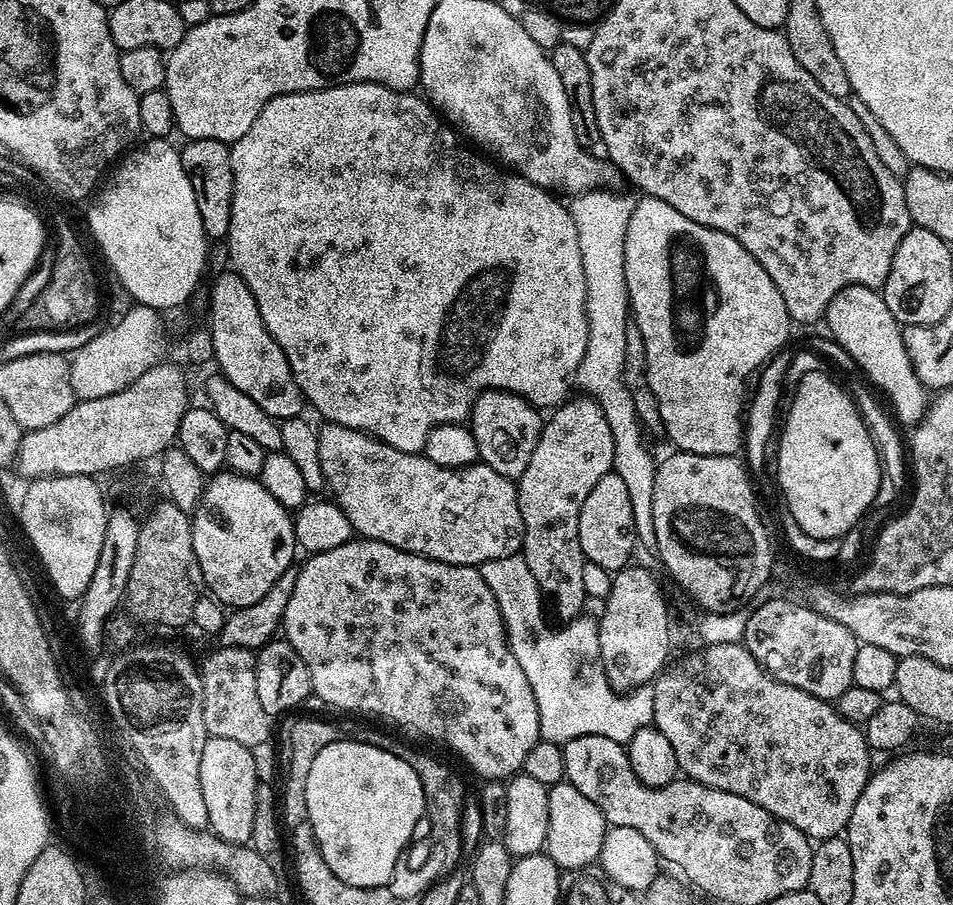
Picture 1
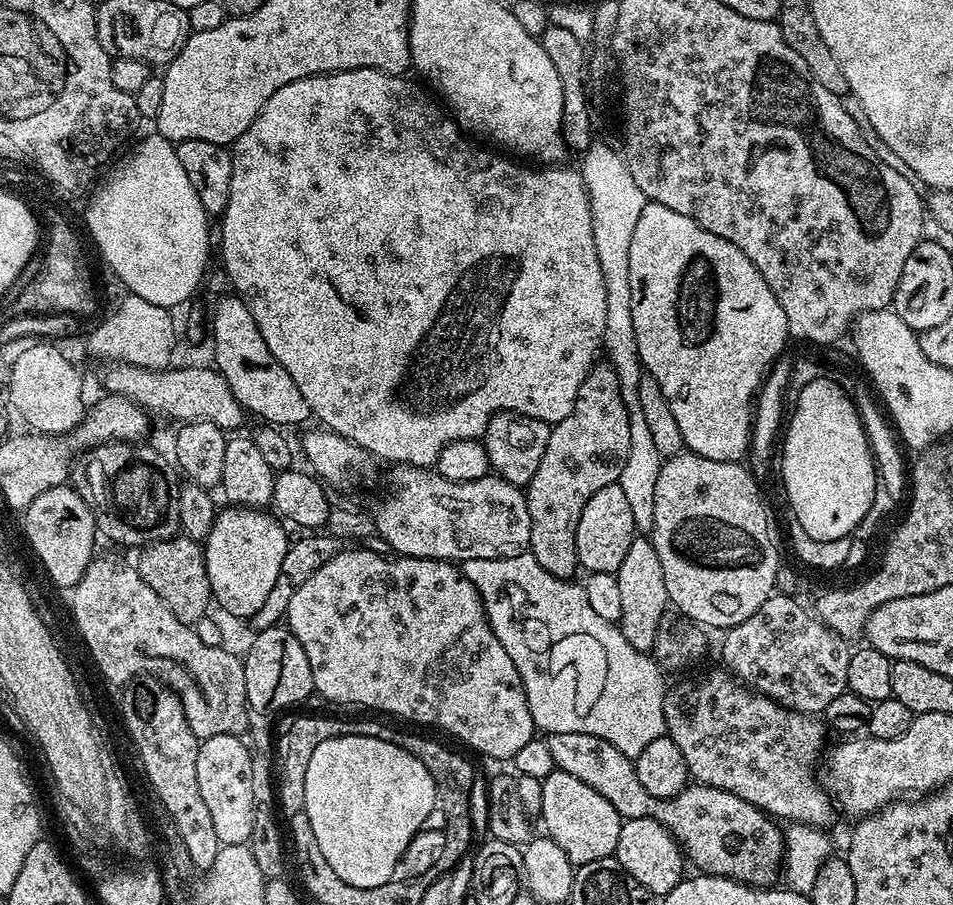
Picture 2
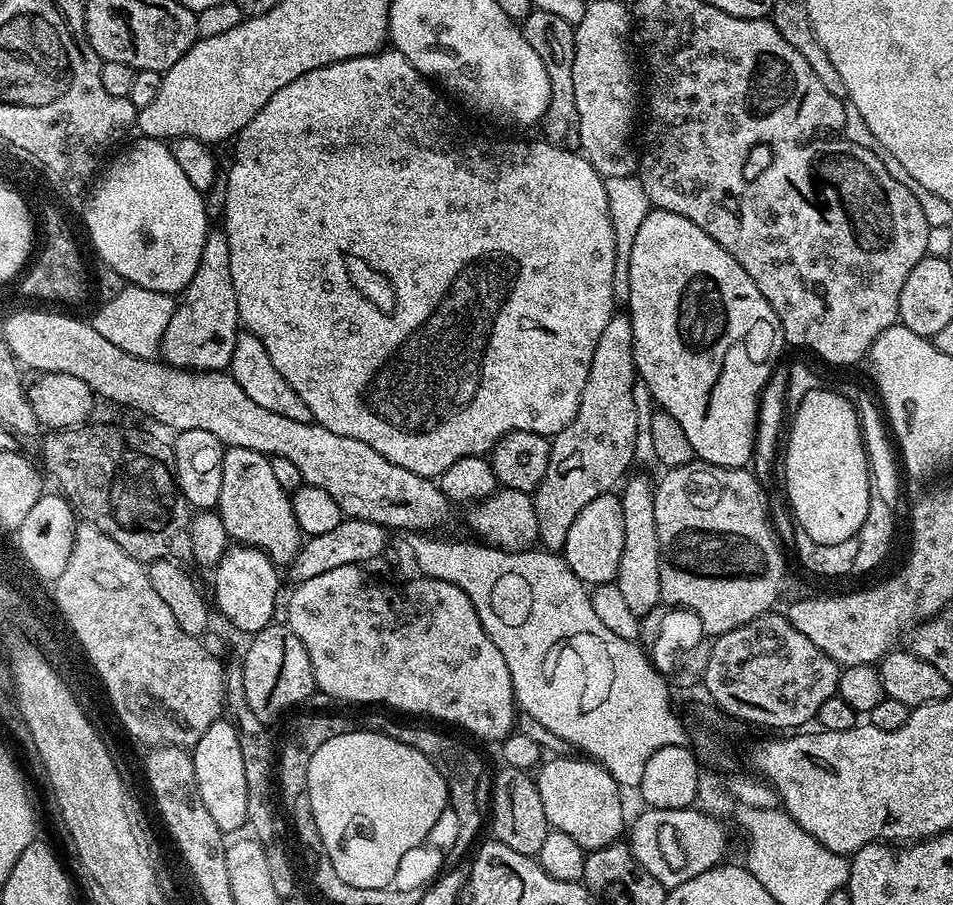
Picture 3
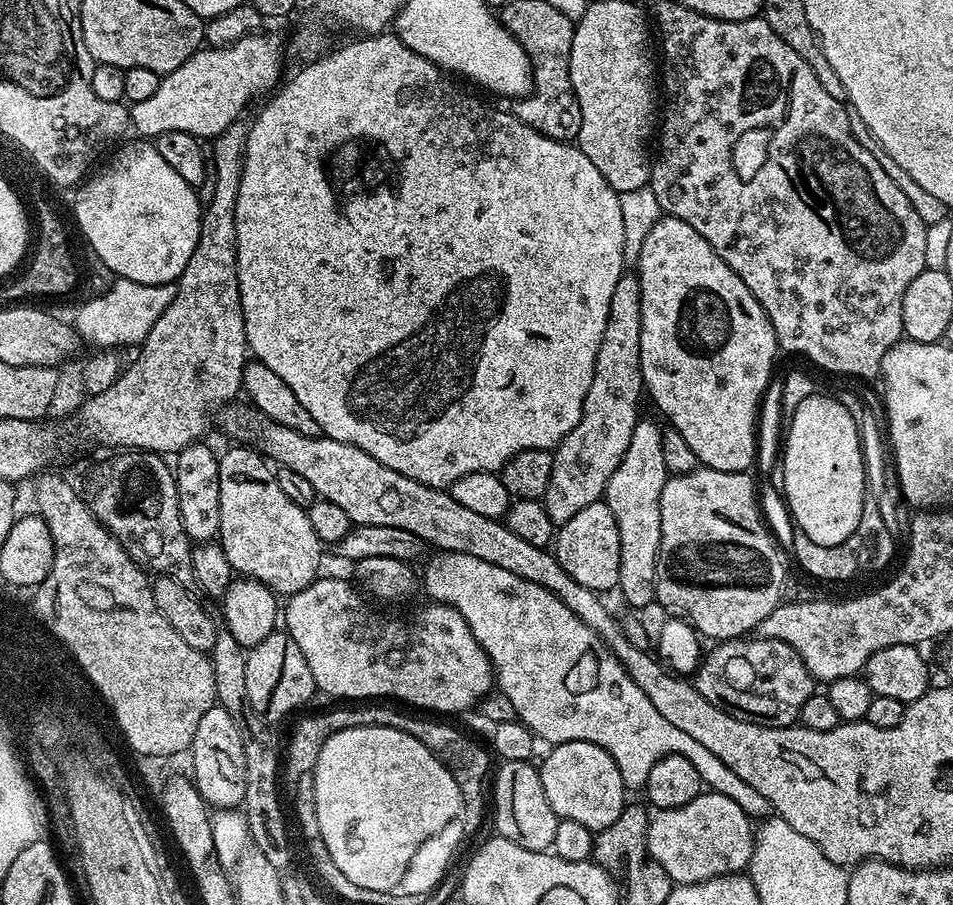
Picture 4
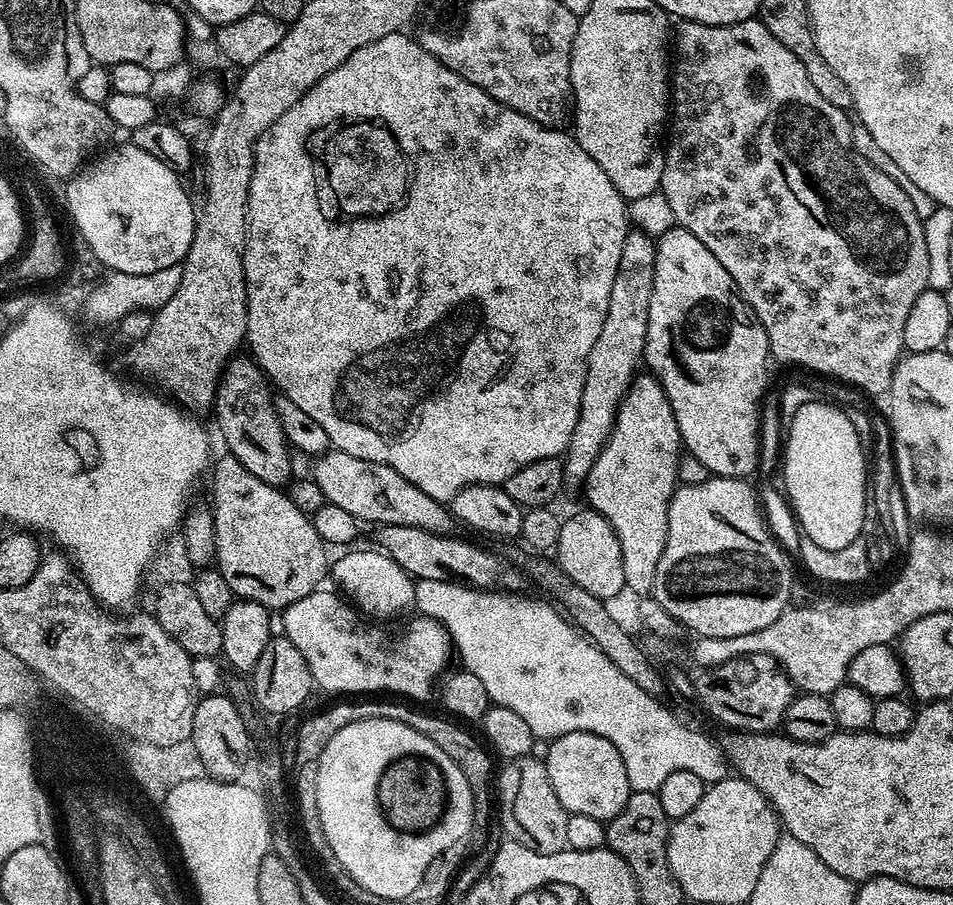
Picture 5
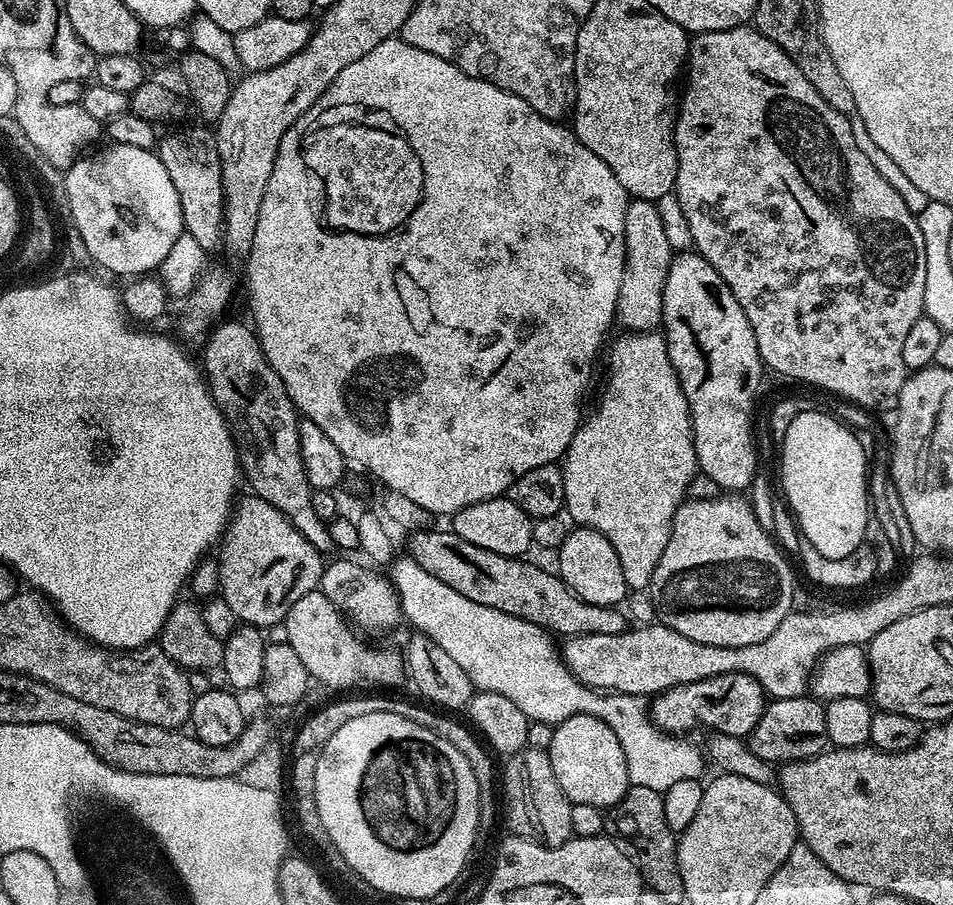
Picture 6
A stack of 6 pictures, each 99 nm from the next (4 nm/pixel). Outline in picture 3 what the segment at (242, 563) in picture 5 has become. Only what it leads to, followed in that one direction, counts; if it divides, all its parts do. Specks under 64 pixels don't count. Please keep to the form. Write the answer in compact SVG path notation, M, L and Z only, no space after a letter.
M228 448L222 458L222 494L218 494L216 508L222 518L222 526L226 526L229 537L237 544L248 544L251 548L262 550L272 563L287 566L298 554L302 543L302 533L294 518L292 498L289 493L278 486L274 479L274 470L270 470L270 459L262 452L245 448Z

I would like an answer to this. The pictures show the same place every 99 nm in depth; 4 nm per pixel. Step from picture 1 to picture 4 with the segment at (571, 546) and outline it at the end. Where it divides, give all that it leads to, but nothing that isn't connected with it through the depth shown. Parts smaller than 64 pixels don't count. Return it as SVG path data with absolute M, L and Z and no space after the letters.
M625 274L618 278L618 286L614 286L614 298L610 302L610 314L606 322L606 330L602 334L602 346L598 346L598 358L594 366L594 378L590 382L590 390L586 394L586 402L582 406L582 418L566 438L557 444L552 458L552 474L550 486L543 498L546 514L550 514L553 525L559 526L570 522L578 510L586 510L595 500L601 499L610 482L610 474L618 470L618 462L626 454L626 446L630 446L630 438L634 434L636 421L641 419L640 391L646 388L642 378L640 365L640 339L642 338L642 286L639 275Z

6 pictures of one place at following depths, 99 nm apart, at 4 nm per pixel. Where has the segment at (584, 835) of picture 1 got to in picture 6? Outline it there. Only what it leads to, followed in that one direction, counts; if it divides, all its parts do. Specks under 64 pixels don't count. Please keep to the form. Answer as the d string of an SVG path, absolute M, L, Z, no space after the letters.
M580 712L555 725L554 742L550 742L547 753L558 786L562 786L566 798L573 804L611 810L628 793L628 763L622 742L618 742L618 734L598 718Z

